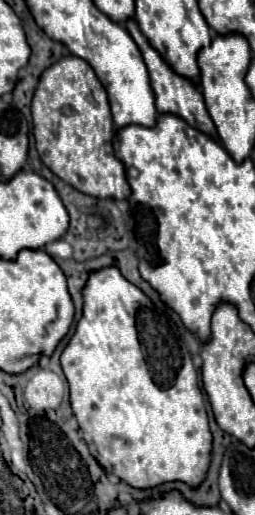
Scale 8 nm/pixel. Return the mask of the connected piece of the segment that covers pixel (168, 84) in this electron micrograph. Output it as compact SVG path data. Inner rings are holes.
M127 19L125 23L125 29L129 31L129 35L133 37L133 41L137 43L139 51L143 53L143 61L147 65L147 71L149 71L149 79L151 79L151 87L153 87L153 93L155 93L155 105L157 105L157 111L159 113L173 113L173 115L179 115L181 119L185 119L191 127L211 135L213 139L217 139L217 133L215 133L215 125L205 109L205 103L203 103L203 95L199 93L197 85L193 85L193 81L189 77L181 77L177 75L169 65L167 61L151 47L151 43L145 39L145 35L141 33L139 25L135 19Z

